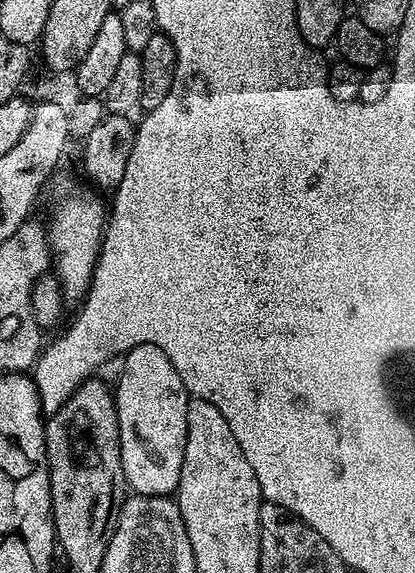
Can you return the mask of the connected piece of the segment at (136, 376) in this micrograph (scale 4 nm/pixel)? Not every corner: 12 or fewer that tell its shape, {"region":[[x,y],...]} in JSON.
{"region":[[158,345],[114,394],[124,482],[175,496],[188,390]]}

